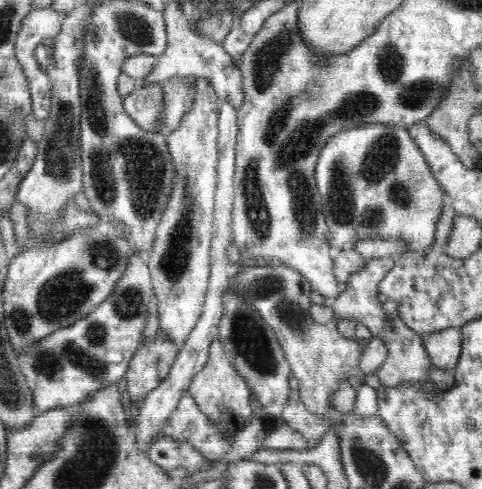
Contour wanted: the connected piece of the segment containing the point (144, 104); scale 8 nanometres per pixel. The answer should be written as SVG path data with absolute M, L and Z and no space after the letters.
M175 76L160 83L144 85L142 88L135 86L130 94L123 97L123 107L140 128L148 132L168 134L180 126L182 116L188 112L188 108L192 108L194 96L196 89L190 83L190 79L185 76Z

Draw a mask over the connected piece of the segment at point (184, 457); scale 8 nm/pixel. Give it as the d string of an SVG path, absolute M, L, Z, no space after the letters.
M161 436L154 440L148 448L147 455L165 472L182 466L194 473L201 467L204 469L208 467L208 460L200 455L190 443L186 441L179 443L168 436Z

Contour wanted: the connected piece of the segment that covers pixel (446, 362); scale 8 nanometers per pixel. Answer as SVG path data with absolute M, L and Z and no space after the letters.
M450 327L422 337L424 349L431 364L453 374L458 365L462 350L461 327Z

